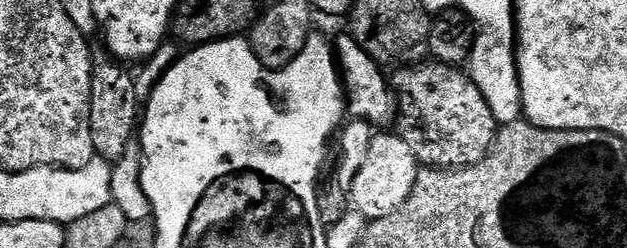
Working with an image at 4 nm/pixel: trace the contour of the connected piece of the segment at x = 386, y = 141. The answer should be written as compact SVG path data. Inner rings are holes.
M396 132L374 133L367 148L367 160L363 160L363 168L359 168L359 176L355 176L355 184L351 184L349 189L352 209L361 213L366 220L391 216L391 212L398 210L412 196L418 173L415 152L407 148Z

